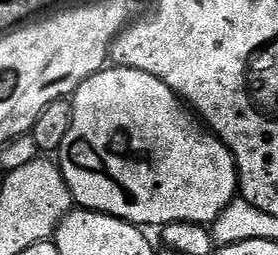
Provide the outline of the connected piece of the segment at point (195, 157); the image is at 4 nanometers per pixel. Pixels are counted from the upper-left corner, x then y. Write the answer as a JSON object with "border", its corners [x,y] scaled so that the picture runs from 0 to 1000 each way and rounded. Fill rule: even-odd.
{"border":[[[388,259],[320,302],[252,392],[263,490],[205,596],[255,776],[302,827],[356,827],[504,894],[583,898],[622,867],[755,882],[860,765],[860,663],[831,588],[665,416],[608,333],[518,278]]]}

